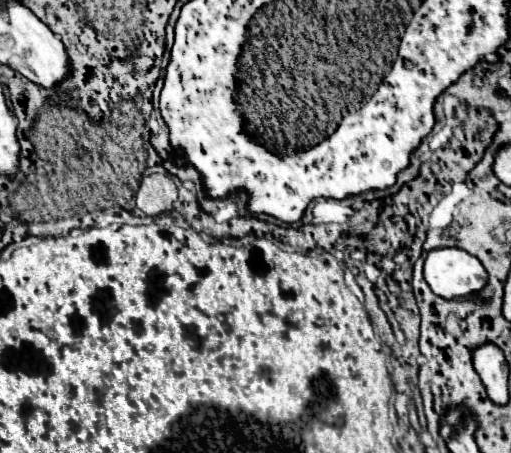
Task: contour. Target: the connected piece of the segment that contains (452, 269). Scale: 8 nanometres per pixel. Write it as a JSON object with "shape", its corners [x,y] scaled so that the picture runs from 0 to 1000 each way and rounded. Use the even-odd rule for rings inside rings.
{"shape":[[[851,550],[832,572],[832,620],[851,651],[898,660],[937,647],[953,629],[953,598],[941,576],[906,550]]]}

